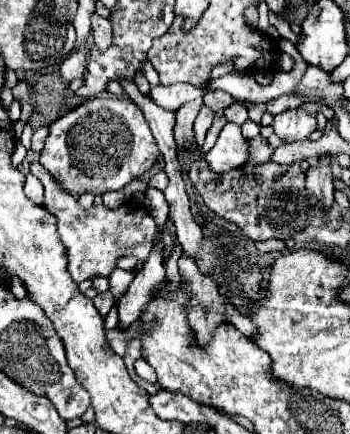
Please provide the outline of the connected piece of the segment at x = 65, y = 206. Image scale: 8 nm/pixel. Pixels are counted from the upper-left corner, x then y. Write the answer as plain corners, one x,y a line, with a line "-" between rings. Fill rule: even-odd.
40,163
30,165
30,173
40,179
44,185
44,207
58,219
58,235
68,251
68,271
76,283
90,279
94,275
108,277
116,269
116,261
122,255
134,255
140,261
146,261
146,255
150,255
156,225
154,219
146,213
142,207
134,205
122,205
120,209
106,209
90,207
84,211
78,205
78,199
66,193
52,177
46,173
46,169

